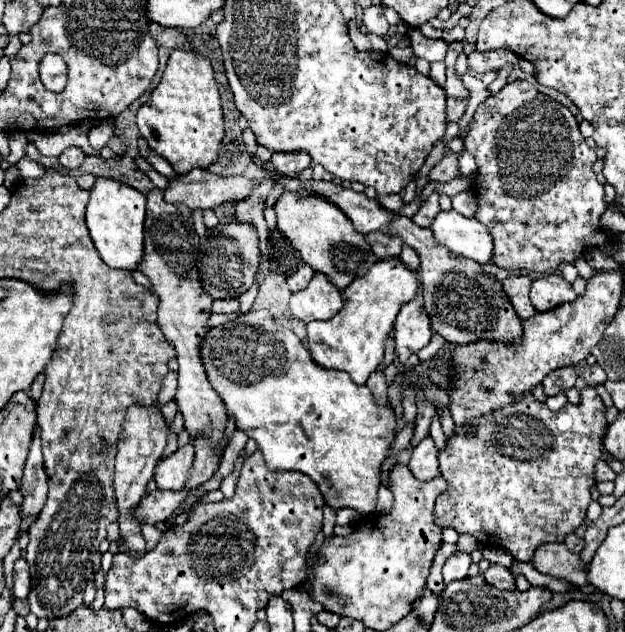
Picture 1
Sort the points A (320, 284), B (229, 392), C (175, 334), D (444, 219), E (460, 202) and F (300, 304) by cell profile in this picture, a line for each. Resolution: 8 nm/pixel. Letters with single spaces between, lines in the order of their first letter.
A F
B
C
D
E

